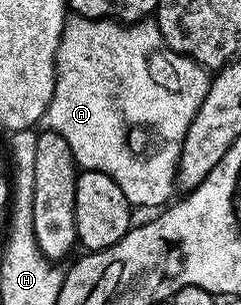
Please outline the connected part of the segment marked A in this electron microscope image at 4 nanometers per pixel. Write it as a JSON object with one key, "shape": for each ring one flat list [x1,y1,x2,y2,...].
{"shape":[[69,16,65,19,65,27,61,33,59,46,57,48,57,67,55,68,55,92,51,104,47,108,43,119,48,129,54,130,67,140,68,147,75,156,78,167,81,170,94,170,103,172,123,188,123,196,127,196,130,207,157,206,161,208,174,197,175,183,177,181,177,161,183,148,183,140,187,136,187,128,191,128,191,120,195,120,195,114,203,104,203,100,209,91,211,81,210,71,182,54,166,46,163,36,159,32,156,21,142,20,132,24,122,24,112,20,98,20,96,18,83,18,80,16]]}

